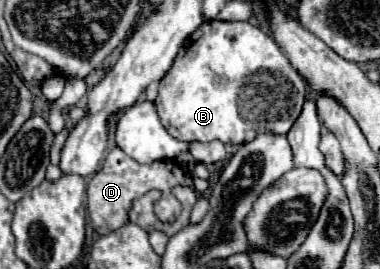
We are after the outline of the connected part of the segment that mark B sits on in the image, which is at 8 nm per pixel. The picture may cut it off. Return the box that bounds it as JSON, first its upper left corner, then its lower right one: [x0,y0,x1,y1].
[154,20,306,144]

